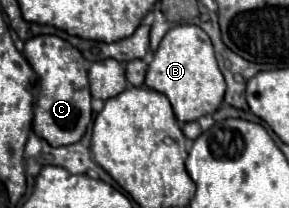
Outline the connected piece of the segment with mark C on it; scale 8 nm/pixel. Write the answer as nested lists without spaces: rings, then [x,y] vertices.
[[[58,36],[30,38],[24,46],[24,58],[40,78],[40,96],[34,104],[32,132],[54,148],[80,142],[92,122],[92,96],[88,86],[90,62],[70,42]]]

